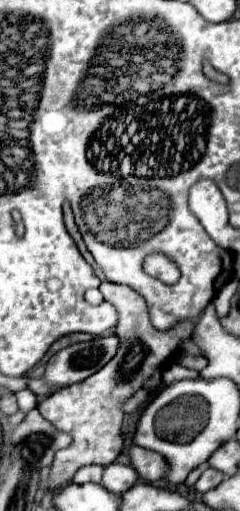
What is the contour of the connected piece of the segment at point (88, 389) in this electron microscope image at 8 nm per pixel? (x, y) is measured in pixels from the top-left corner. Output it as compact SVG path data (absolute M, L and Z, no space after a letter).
M101 282L101 294L107 302L111 302L117 308L117 326L115 334L119 336L119 350L117 354L105 364L99 372L83 380L81 384L75 384L67 390L57 390L55 394L47 396L41 404L37 405L41 416L48 420L59 431L68 433L73 442L67 448L61 448L53 458L53 470L49 480L49 492L53 492L59 486L65 486L75 476L77 468L85 464L111 464L121 448L123 448L123 412L121 404L125 398L129 398L133 392L141 388L141 384L153 374L153 370L159 364L165 364L175 352L183 338L191 336L195 324L183 322L171 330L155 330L147 304L139 292L133 288L127 288L125 284L115 282Z

